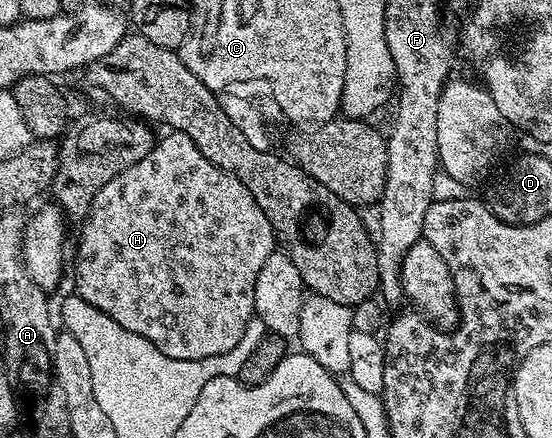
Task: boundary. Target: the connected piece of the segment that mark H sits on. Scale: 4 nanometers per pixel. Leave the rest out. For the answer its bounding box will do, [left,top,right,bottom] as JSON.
[74,130,276,360]

